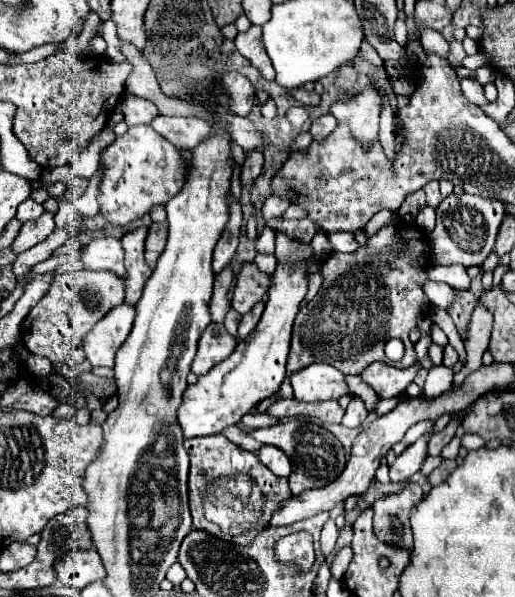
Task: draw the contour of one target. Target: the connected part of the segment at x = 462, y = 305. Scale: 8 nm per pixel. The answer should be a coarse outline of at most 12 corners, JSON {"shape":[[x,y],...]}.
{"shape":[[457,290],[449,314],[461,334],[467,336],[469,318],[477,306],[471,292]]}

